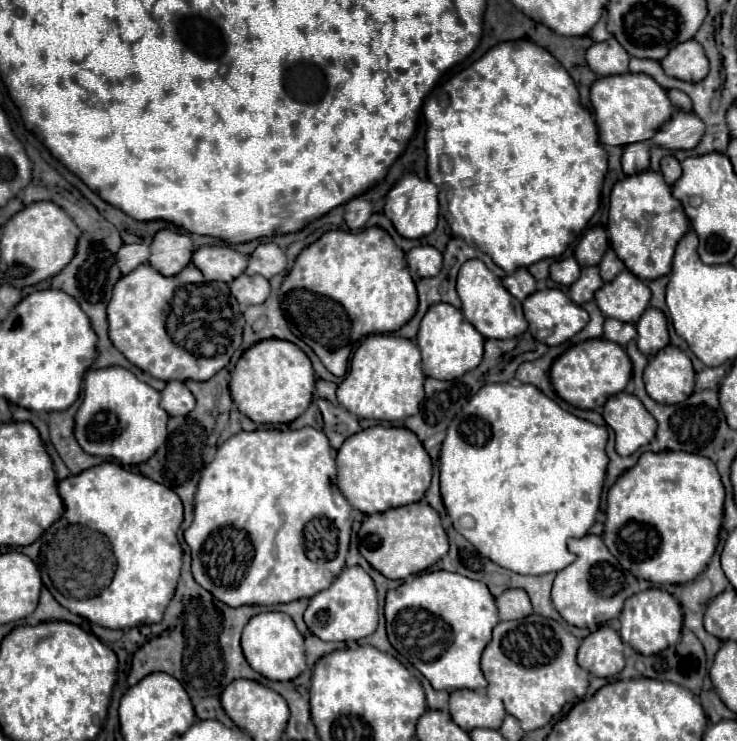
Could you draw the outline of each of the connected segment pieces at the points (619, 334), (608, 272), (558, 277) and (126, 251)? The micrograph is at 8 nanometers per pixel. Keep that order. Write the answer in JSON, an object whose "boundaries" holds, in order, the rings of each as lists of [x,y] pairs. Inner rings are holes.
{"boundaries":[[[[605,319],[605,327],[603,327],[603,337],[625,347],[631,339],[635,339],[637,331],[631,323],[623,323],[617,319]]],[[[607,249],[603,261],[599,263],[601,279],[611,281],[613,277],[617,277],[617,273],[621,273],[621,269],[625,269],[625,263],[617,257],[617,253],[613,253],[613,249]]],[[[565,257],[565,259],[555,259],[551,263],[551,279],[559,285],[571,285],[579,277],[579,263],[575,257]]],[[[123,245],[117,251],[117,265],[123,275],[133,271],[135,267],[147,263],[149,259],[149,247],[147,245]]]]}

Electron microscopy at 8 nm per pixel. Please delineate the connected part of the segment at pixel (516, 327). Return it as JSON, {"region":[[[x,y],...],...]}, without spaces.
{"region":[[[471,259],[463,263],[457,277],[457,293],[461,297],[461,311],[465,319],[485,337],[485,339],[511,339],[521,335],[527,329],[521,303],[501,285],[501,279],[495,277],[483,261]]]}

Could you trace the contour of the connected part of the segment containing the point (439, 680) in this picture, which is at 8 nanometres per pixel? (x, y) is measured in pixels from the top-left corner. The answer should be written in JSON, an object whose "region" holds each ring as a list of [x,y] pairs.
{"region":[[[451,571],[411,575],[397,589],[387,591],[385,619],[389,643],[429,679],[433,689],[487,687],[479,659],[499,617],[495,597],[485,583]]]}

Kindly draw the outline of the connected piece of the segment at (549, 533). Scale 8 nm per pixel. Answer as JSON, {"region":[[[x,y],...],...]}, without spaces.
{"region":[[[489,383],[483,385],[473,399],[455,415],[447,429],[447,437],[441,445],[441,457],[439,457],[439,467],[441,467],[441,497],[447,509],[447,515],[453,521],[453,527],[467,539],[471,541],[481,555],[489,557],[497,565],[521,573],[521,575],[543,575],[543,573],[557,573],[569,563],[575,561],[575,555],[567,549],[567,539],[569,537],[583,537],[589,527],[595,523],[595,515],[599,509],[599,499],[603,491],[603,479],[605,479],[605,469],[609,463],[609,457],[605,453],[605,443],[607,443],[607,429],[593,425],[591,421],[579,419],[573,413],[561,409],[553,399],[543,395],[535,385],[525,385],[525,383]]]}

